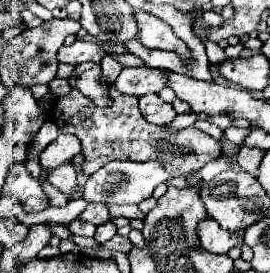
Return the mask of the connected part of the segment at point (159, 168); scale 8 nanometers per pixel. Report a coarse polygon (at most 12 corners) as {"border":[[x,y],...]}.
{"border":[[117,160],[87,180],[99,204],[139,204],[173,178],[161,162]]}

